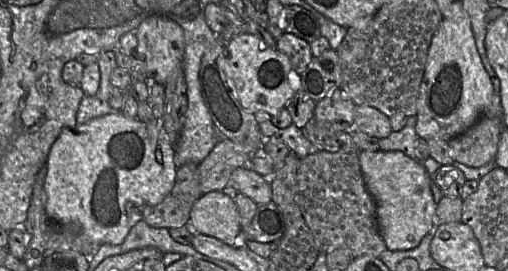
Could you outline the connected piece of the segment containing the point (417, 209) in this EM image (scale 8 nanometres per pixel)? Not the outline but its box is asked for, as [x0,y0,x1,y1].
[359,151,436,250]

